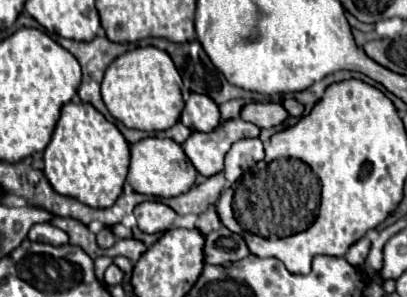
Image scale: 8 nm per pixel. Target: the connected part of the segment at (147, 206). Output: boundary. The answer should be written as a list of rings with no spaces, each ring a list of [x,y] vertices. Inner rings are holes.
[[[144,201],[144,203],[136,205],[134,215],[138,219],[138,227],[144,233],[168,231],[178,217],[178,213],[162,201]]]

